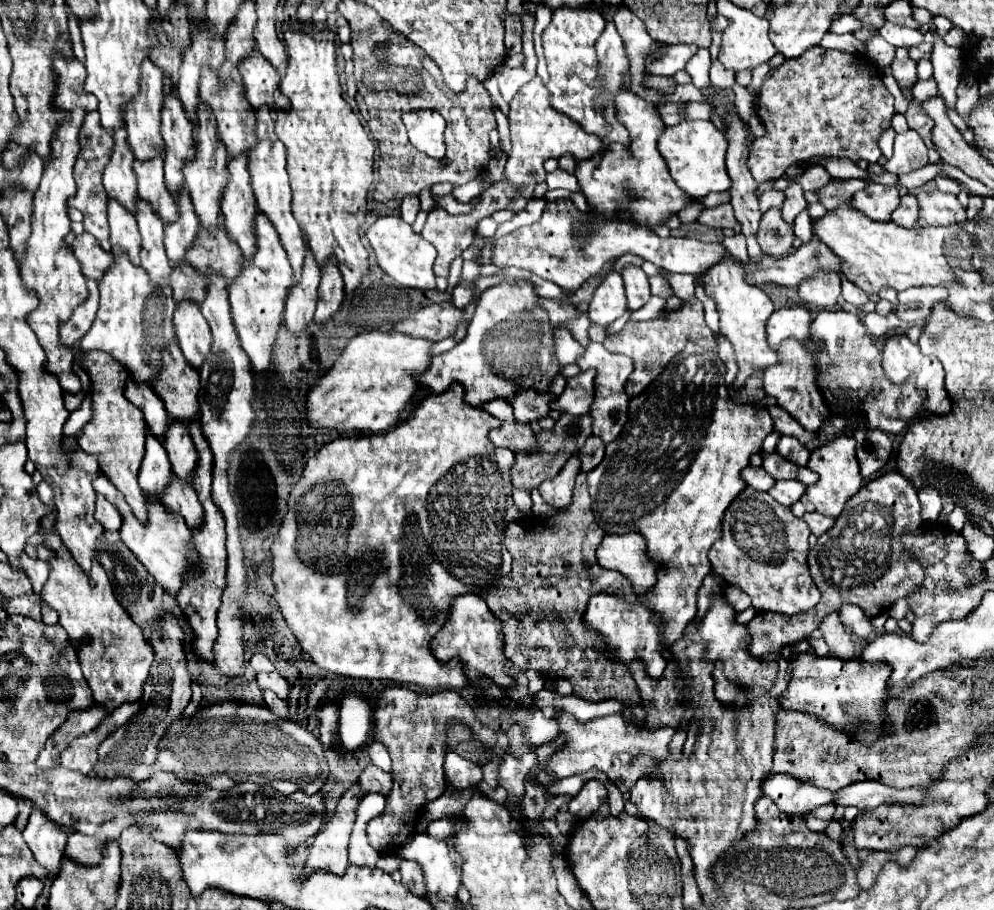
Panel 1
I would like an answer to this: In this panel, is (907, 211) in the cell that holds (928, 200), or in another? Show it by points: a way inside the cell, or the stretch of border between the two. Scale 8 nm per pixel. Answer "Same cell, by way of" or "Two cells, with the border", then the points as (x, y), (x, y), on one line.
Two cells, with the border (915, 193), (915, 196), (918, 199), (918, 204), (920, 207), (916, 227)

